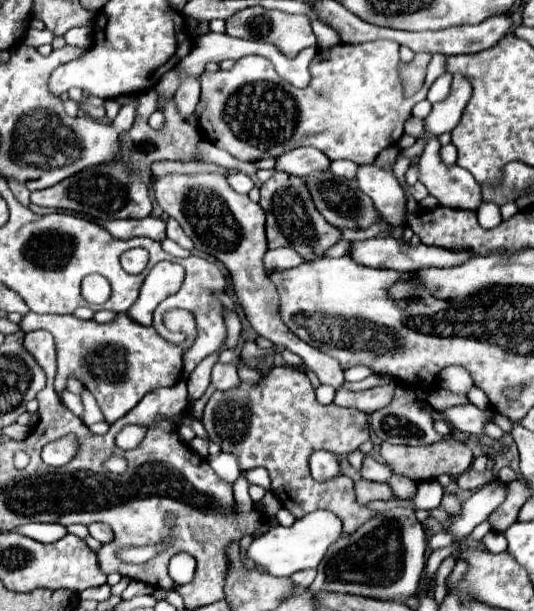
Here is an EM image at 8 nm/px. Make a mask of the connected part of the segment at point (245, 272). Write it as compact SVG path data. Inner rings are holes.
M168 174L166 178L158 178L154 182L154 196L160 208L170 216L176 218L186 236L196 238L194 248L212 254L220 260L230 276L232 288L238 296L238 302L246 314L250 326L258 332L258 336L268 338L274 346L284 346L290 352L298 354L308 370L312 370L322 384L328 384L336 390L334 404L350 406L372 414L376 410L388 405L393 397L395 383L384 384L370 389L352 392L344 388L344 372L336 358L316 350L314 346L300 340L296 334L288 330L288 326L280 320L278 314L278 292L274 284L268 280L264 270L264 254L268 250L266 236L264 236L264 212L260 204L252 202L246 194L234 192L222 174Z

